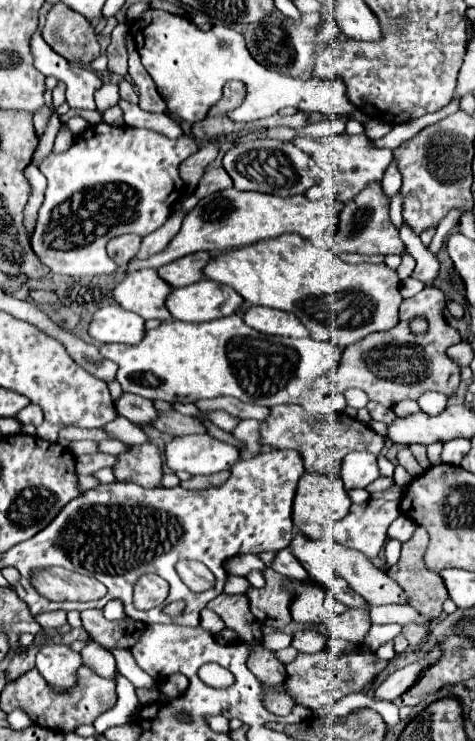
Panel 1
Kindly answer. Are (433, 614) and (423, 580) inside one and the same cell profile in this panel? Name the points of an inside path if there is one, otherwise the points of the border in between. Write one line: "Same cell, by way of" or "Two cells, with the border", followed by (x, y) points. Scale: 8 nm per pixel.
Same cell, by way of (424, 599)

